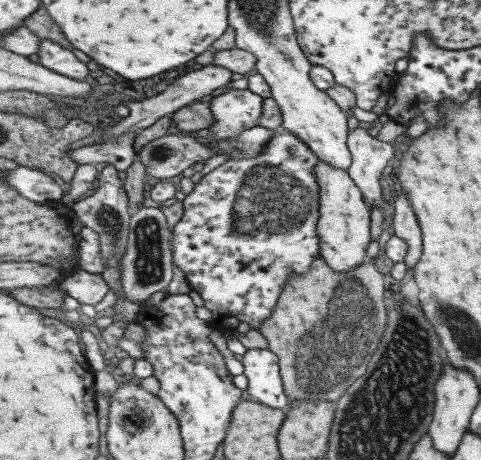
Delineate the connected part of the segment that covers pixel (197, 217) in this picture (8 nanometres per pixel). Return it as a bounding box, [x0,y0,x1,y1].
[172,128,320,335]

